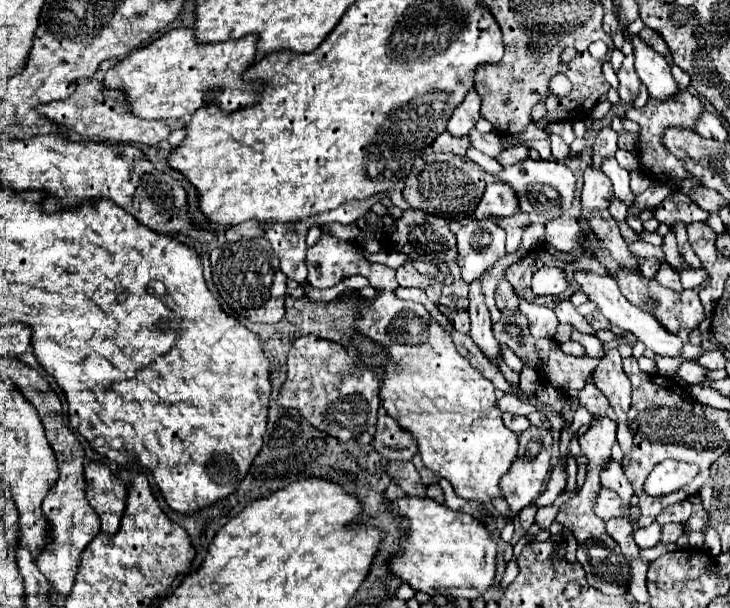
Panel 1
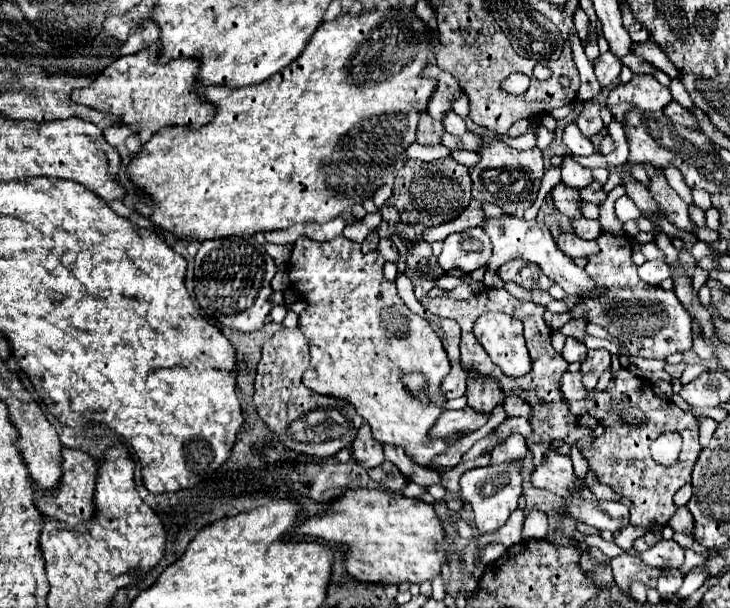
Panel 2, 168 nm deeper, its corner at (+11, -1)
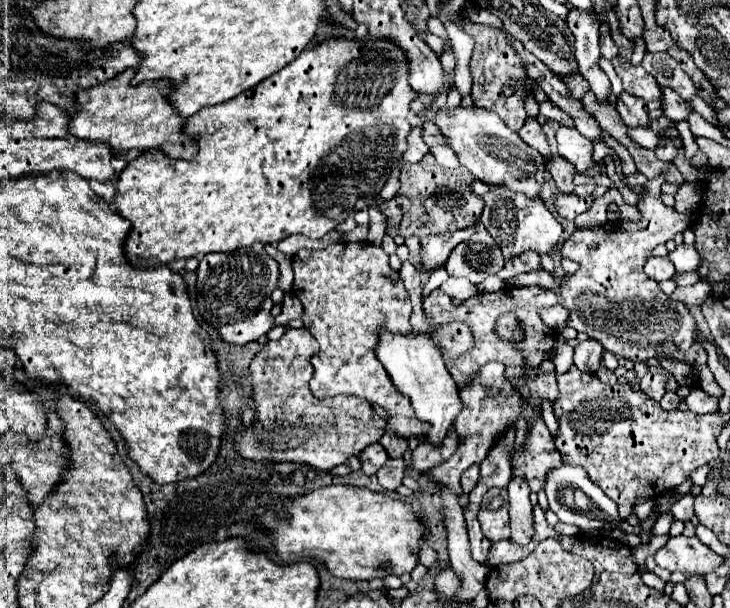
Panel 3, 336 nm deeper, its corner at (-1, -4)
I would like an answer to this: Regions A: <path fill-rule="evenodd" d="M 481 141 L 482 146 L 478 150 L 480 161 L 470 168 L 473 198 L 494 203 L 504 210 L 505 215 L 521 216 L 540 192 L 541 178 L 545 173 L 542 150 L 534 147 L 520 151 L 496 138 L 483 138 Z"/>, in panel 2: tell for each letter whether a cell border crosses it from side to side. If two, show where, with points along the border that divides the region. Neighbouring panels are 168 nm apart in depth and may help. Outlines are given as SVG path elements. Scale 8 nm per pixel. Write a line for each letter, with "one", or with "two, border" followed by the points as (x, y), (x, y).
A: one

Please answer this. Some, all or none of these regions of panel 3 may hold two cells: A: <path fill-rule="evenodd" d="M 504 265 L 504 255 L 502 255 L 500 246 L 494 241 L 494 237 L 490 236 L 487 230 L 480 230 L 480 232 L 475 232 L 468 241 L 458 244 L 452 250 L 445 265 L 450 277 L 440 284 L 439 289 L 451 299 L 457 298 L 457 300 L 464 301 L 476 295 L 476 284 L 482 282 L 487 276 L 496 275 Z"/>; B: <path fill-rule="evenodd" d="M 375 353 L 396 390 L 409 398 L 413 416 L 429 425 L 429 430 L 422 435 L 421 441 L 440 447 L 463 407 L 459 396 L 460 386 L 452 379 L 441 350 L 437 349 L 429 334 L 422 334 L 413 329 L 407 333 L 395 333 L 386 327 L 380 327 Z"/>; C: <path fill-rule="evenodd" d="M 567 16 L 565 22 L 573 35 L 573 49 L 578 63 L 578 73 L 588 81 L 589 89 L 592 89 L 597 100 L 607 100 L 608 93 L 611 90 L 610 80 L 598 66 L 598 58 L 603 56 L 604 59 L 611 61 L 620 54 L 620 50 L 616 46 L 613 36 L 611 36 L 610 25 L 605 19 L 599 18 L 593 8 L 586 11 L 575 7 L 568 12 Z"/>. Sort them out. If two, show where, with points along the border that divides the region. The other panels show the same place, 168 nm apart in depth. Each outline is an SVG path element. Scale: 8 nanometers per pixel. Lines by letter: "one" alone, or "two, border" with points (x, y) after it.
A: two, border (450, 277), (460, 276), (466, 278), (474, 285)
B: one
C: two, border (601, 19), (598, 28), (598, 44), (601, 55)

